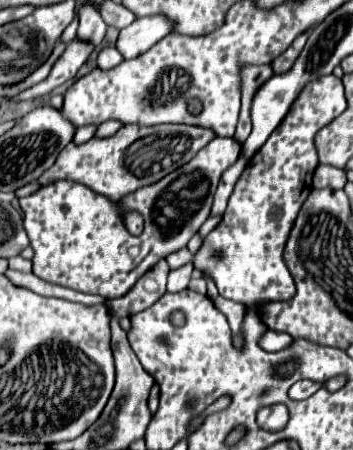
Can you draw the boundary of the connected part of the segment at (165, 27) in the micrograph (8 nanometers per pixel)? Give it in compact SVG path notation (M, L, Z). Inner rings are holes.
M168 16L136 18L130 26L120 30L116 48L122 52L126 60L130 60L130 58L140 56L148 48L152 48L152 44L168 36L172 30L174 30L174 24L172 20L168 20Z

